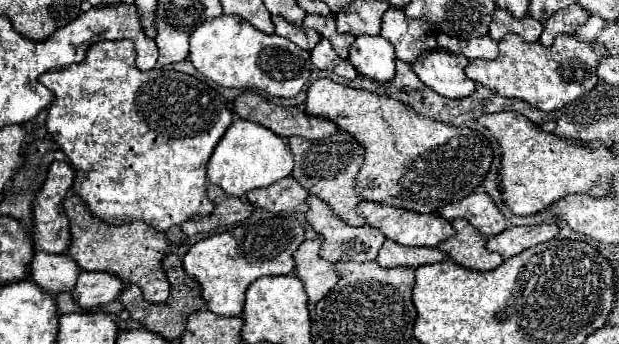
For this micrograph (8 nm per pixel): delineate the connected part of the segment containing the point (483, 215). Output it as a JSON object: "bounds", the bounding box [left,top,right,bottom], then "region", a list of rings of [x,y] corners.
{"bounds":[438,193,506,237],"region":[[[472,193],[458,203],[450,203],[438,211],[444,219],[452,221],[462,217],[470,221],[484,237],[494,237],[506,229],[506,217],[496,207],[494,199],[488,193]]]}

